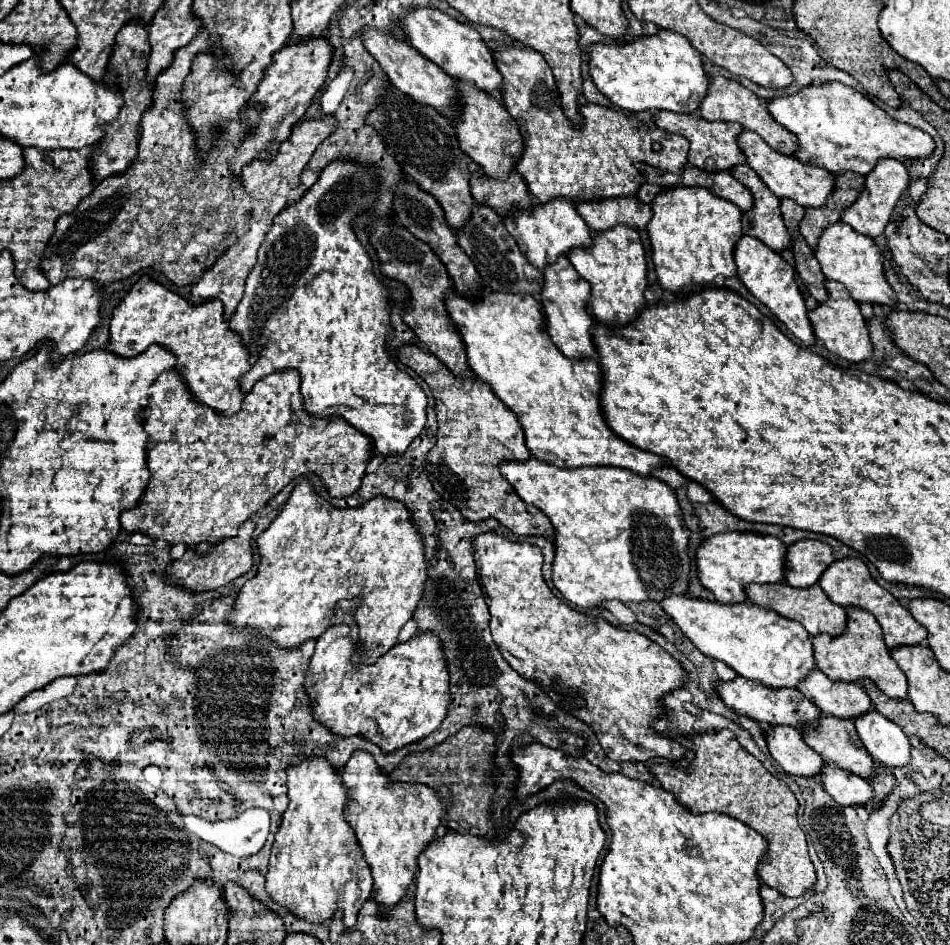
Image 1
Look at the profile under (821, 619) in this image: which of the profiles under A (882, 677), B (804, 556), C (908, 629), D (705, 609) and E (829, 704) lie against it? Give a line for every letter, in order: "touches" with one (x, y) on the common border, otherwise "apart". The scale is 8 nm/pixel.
A: touches (835, 635)
B: touches (800, 587)
C: touches (828, 597)
D: touches (781, 616)
E: apart

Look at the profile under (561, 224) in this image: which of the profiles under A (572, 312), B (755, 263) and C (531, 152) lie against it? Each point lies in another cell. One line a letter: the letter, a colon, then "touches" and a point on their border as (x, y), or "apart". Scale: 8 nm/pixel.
A: touches (554, 261)
B: apart
C: touches (555, 198)

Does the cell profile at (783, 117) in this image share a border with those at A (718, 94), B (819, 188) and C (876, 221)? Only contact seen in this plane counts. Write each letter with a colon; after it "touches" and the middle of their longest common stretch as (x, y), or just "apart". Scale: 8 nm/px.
A: touches (783, 127)
B: touches (813, 165)
C: touches (878, 162)

